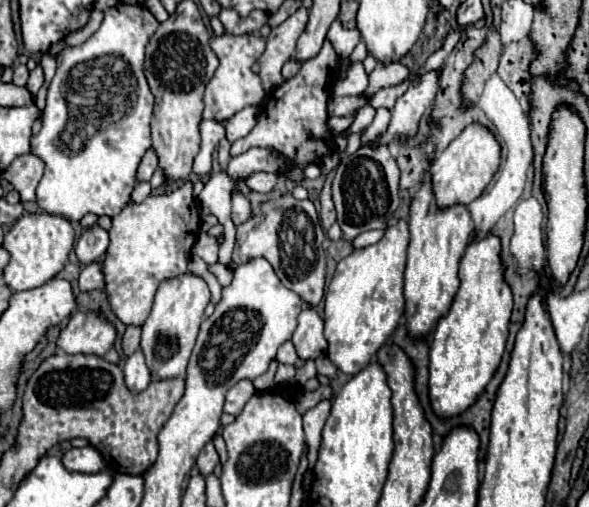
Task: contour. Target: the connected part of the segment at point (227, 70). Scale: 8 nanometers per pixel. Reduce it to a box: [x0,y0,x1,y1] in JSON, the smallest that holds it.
[204,34,266,122]

